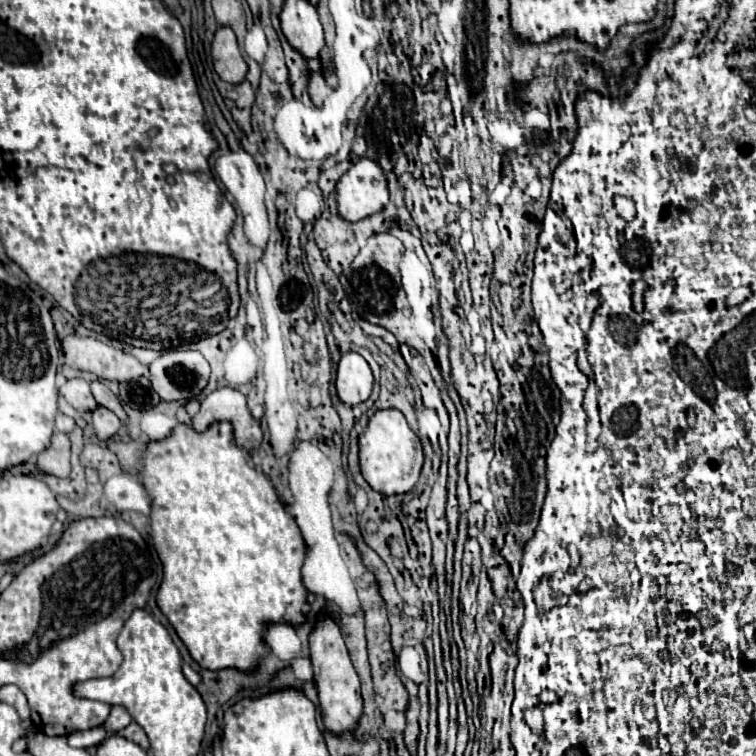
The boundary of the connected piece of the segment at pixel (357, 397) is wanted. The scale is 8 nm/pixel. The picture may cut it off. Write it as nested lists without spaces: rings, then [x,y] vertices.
[[[345,353],[337,367],[337,393],[347,405],[359,405],[369,399],[373,391],[373,373],[369,363],[359,353]]]

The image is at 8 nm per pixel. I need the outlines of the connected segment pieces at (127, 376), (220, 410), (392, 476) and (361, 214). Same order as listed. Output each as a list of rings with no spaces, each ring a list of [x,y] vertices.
[[[67,335],[61,347],[65,353],[65,363],[69,367],[89,371],[99,379],[121,383],[133,381],[145,373],[145,365],[109,341]]]
[[[217,389],[205,397],[201,403],[199,413],[193,417],[191,427],[195,431],[209,429],[211,423],[229,421],[233,425],[235,443],[243,451],[253,451],[263,441],[263,429],[259,427],[259,421],[253,419],[253,415],[247,409],[245,395],[237,389]]]
[[[385,409],[385,411],[377,411],[369,419],[365,433],[359,437],[359,461],[365,481],[375,491],[387,497],[403,495],[409,493],[419,479],[423,467],[423,447],[419,437],[405,421],[403,413],[397,409]]]
[[[361,157],[337,183],[337,207],[343,219],[359,221],[389,203],[389,189],[377,161]]]

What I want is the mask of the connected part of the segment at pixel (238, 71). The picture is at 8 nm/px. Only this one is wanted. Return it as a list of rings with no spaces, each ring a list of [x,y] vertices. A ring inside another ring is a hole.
[[[219,27],[219,31],[215,33],[215,39],[213,39],[211,55],[213,55],[215,71],[219,73],[219,77],[223,81],[227,81],[231,85],[239,85],[245,81],[247,63],[241,57],[233,29]]]

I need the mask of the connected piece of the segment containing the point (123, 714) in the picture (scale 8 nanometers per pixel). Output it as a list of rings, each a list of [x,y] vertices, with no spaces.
[[[115,705],[115,707],[111,709],[111,715],[109,715],[109,719],[105,721],[103,727],[105,727],[105,731],[107,731],[109,735],[113,735],[113,733],[125,729],[131,721],[133,721],[133,719],[131,719],[131,715],[127,713],[127,709],[121,707],[121,705]]]

